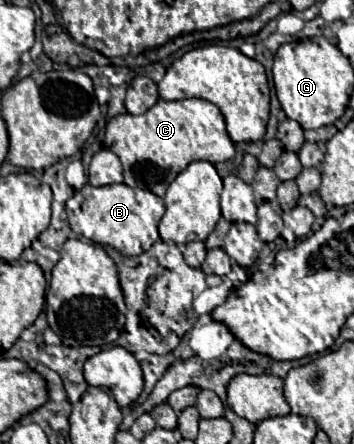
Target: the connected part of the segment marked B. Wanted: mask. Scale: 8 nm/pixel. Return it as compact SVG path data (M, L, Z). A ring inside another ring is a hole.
M124 183L92 187L84 185L66 202L70 229L86 239L118 249L122 255L140 255L158 239L158 221L164 215L164 201L148 189L128 187Z

